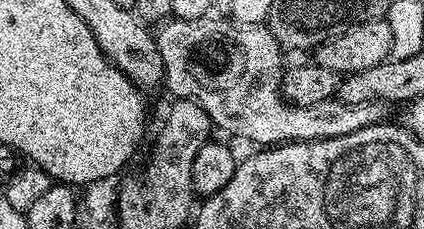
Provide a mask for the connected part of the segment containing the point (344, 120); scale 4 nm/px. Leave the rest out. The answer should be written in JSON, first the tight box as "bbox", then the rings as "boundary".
{"bbox":[155,17,388,145],"boundary":[[[230,17],[222,19],[198,19],[197,21],[189,21],[188,19],[172,18],[170,21],[164,22],[160,31],[157,31],[155,45],[161,53],[161,65],[163,66],[163,83],[172,91],[175,99],[188,99],[197,105],[201,105],[201,109],[205,109],[205,113],[209,113],[212,124],[216,128],[219,127],[223,131],[228,131],[231,135],[236,135],[239,139],[248,139],[251,143],[259,143],[255,145],[278,145],[281,143],[310,143],[312,139],[332,139],[333,137],[345,137],[349,133],[357,133],[357,129],[365,129],[374,123],[384,122],[388,118],[388,104],[374,103],[373,101],[365,101],[361,105],[345,105],[345,101],[341,101],[338,97],[329,101],[320,101],[317,105],[305,105],[304,107],[295,107],[283,98],[283,73],[285,70],[285,62],[283,63],[284,52],[279,46],[279,42],[273,37],[271,30],[261,23],[237,23]]]}

